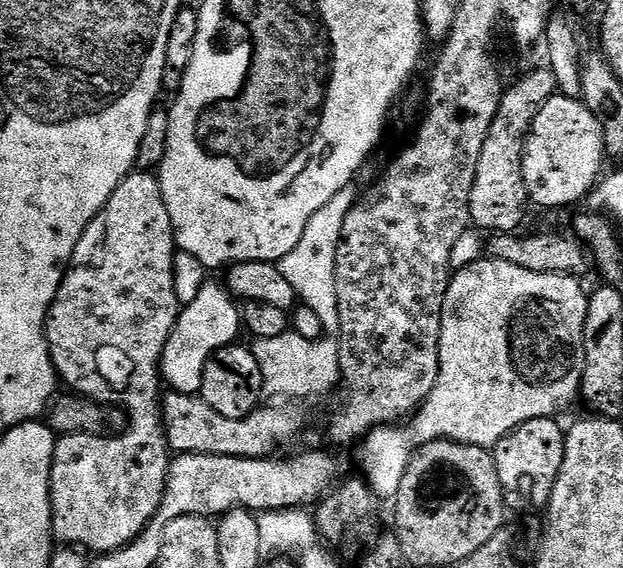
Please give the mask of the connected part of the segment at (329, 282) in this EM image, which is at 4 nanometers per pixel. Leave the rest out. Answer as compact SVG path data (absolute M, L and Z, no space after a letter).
M344 193L338 194L332 198L331 203L322 205L322 209L318 209L318 213L314 213L314 217L306 221L302 241L298 241L298 245L294 245L294 249L290 249L290 253L286 253L286 257L278 261L282 277L286 277L290 285L294 285L299 302L312 309L314 313L318 313L325 328L328 329L336 329L340 326L336 292L336 258L342 239L340 227L346 225L350 206L350 200L346 196L347 194Z

